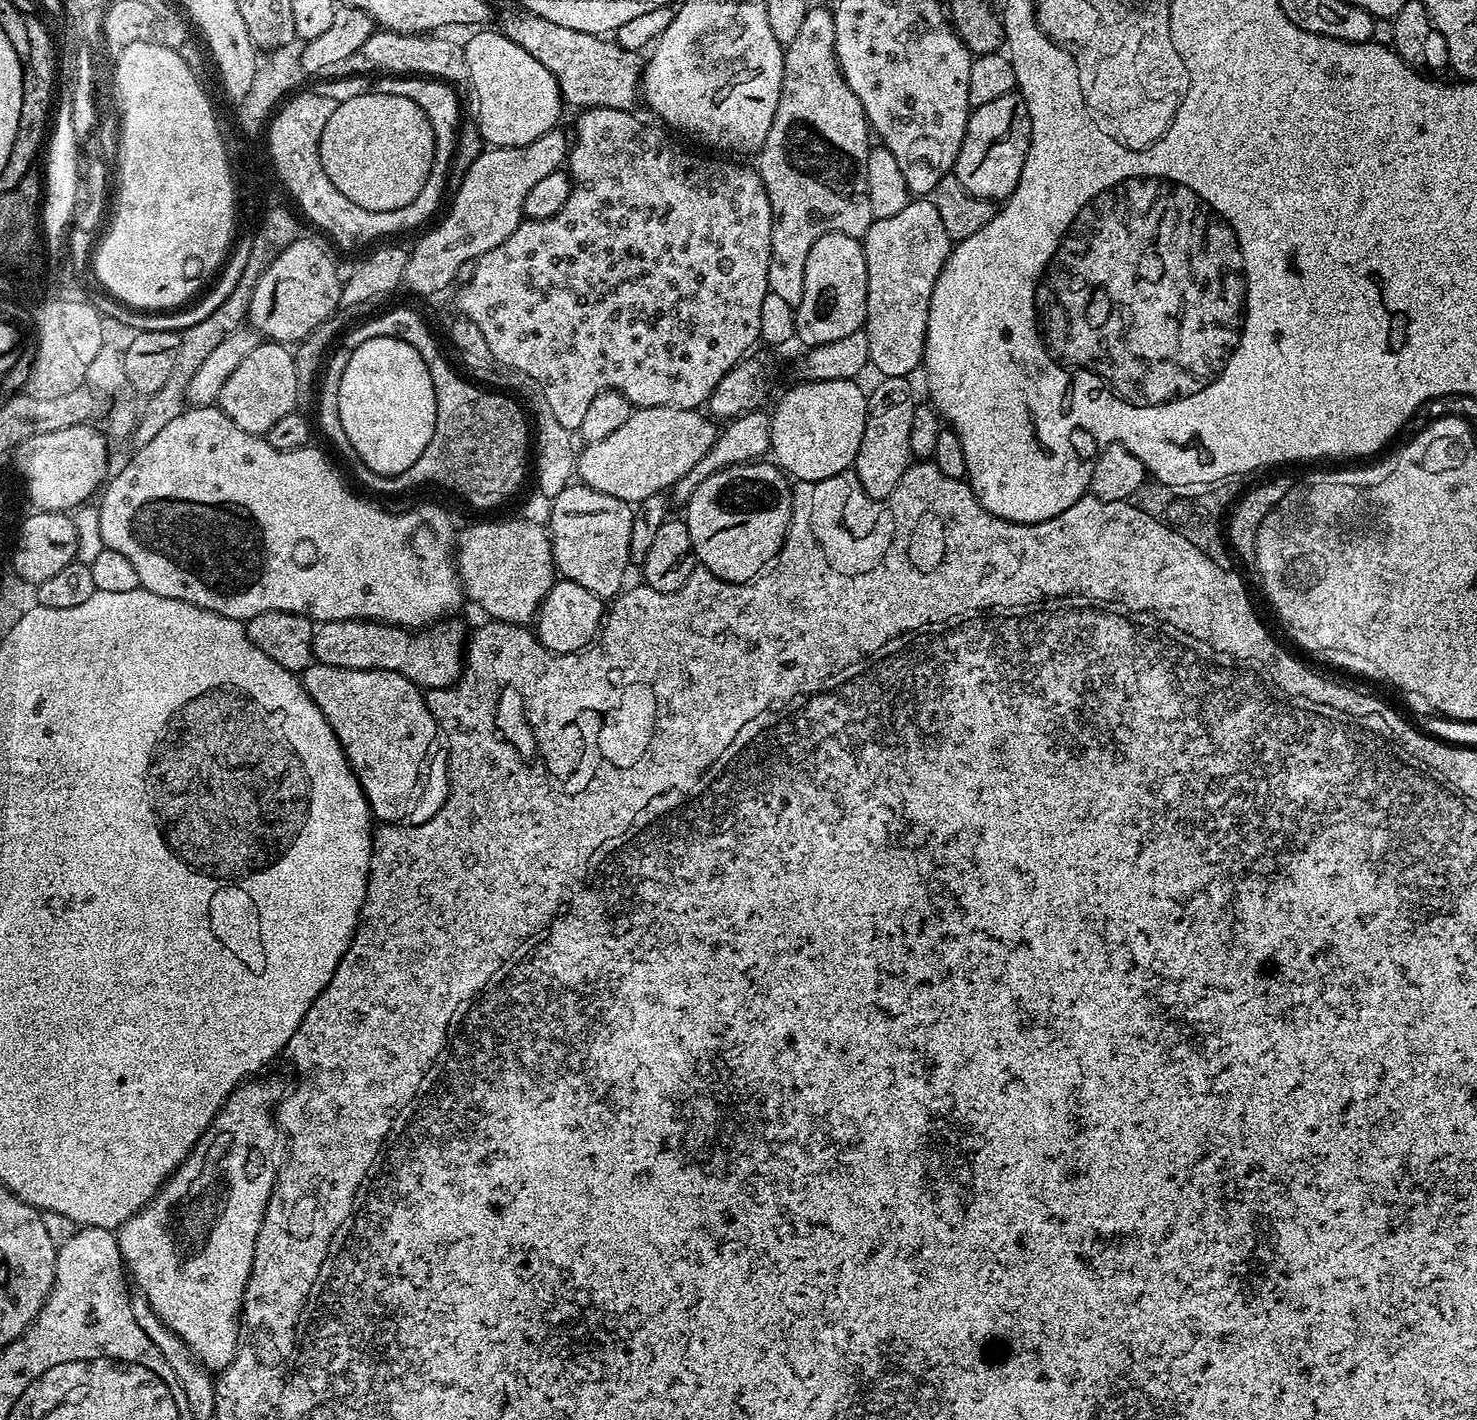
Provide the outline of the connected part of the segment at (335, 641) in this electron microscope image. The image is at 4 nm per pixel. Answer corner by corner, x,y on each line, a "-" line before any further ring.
444,618
423,630
409,630
394,624
382,624
375,620
335,620
317,623
312,630
312,659
317,664
338,666
350,670
390,670
410,678
421,690
448,688
460,679
466,655
466,632
456,618

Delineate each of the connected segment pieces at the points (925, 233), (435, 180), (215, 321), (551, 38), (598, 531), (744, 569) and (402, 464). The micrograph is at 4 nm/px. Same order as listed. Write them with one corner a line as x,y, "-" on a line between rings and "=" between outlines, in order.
912,198
901,212
891,218
873,220
862,237
862,243
868,271
866,318
862,331
866,334
866,342
870,342
871,367
876,367
881,377
911,377
912,371
919,369
924,359
930,294
934,294
934,282
938,282
938,274
952,253
954,242
946,234
946,226
942,226
938,206
934,206
928,198
=
408,76
408,92
412,92
412,100
414,102
418,102
418,106
420,107
421,110
424,111
424,113
426,114
426,118
430,118
430,126
434,130
434,138
436,139
437,146
436,146
436,161
433,162
430,174
426,178
426,186
422,186
422,190
420,191
420,196
414,202
410,202
406,206
402,206
404,212
399,212
398,210
386,210
385,212
373,212
371,214
362,214
360,209
354,206
354,202
350,202
350,198
346,198
346,194
342,194
340,191
338,191
338,189
334,186
334,182
330,182
330,178
326,178
326,176
320,176
320,168
280,168
280,170
278,171
278,172
284,172
284,178
282,179
280,184
282,185
283,190
285,189
286,191
288,191
289,194
292,195
294,199
296,199
297,206
300,207
302,211
304,211
305,217
303,216
303,219
305,221
307,221
306,219
308,219
310,223
317,224
317,226
320,227
321,230
324,231
326,235
333,236
333,238
336,239
337,242
340,243
341,246
344,248
356,248
359,246
359,244
369,243
368,245
371,245
373,242
376,242
376,241
371,242
371,240
376,240
379,238
379,236
392,236
395,233
396,234
407,233
408,230
406,229
406,227
404,227
404,224
410,224
414,230
419,229
422,226
422,224
425,223
424,225
427,225
429,223
429,221
427,222
427,220
430,219
431,216
434,215
436,212
436,203
439,202
440,195
442,195
444,192
444,179
446,179
448,176
448,163
450,163
452,160
451,144
454,143
456,140
456,127
458,127
460,124
460,100
458,97
456,97
457,89
453,87
453,85
442,80
433,80
431,78
425,78
422,76
=
272,212
272,216
267,218
268,224
262,224
264,232
254,232
251,237
250,258
246,262
246,270
242,270
242,278
238,278
238,286
234,286
234,290
222,301
218,310
210,310
210,314
206,314
202,322
194,322
194,326
180,333
178,362
174,362
170,378
166,378
162,390
143,401
144,409
141,410
140,417
135,417
130,440
136,448
146,446
146,442
152,441
173,418
178,418
178,414
184,412
188,404
188,383
194,378
194,374
198,374
198,366
202,366
207,356
220,345
222,338
234,334
234,330
241,328
247,321
250,298
254,298
254,286
258,278
268,269
270,262
274,262
274,258
278,258
278,254
282,254
282,250
286,250
286,246
290,246
301,235
301,221
295,215
284,216
284,212
=
513,6
504,17
498,20
499,31
510,42
518,42
526,54
534,54
560,87
560,98
565,105
573,104
576,110
586,108
609,108
627,112
635,109
641,99
642,56
631,52
608,38
591,36
578,30
566,30
566,26
554,26
546,18
538,18
532,12
=
579,482
569,484
562,494
551,497
550,504
552,513
546,519
546,527
552,537
552,557
557,573
563,579
578,582
578,586
586,586
586,590
595,596
619,596
630,569
633,505
=
761,458
759,460
751,460
745,464
735,464
729,468
718,470
714,474
710,474
710,478
706,478
706,482
702,482
698,486
698,490
694,490
691,500
686,505
688,513
682,516
685,524
690,530
690,542
692,543
692,552
696,555
697,561
706,570
710,570
718,578
722,578
731,584
747,584
748,581
756,579
761,572
765,571
771,565
772,561
776,559
777,554
780,553
780,548
784,544
784,539
788,533
788,527
792,521
792,484
789,477
775,463
769,462
767,459
=
397,336
370,338
349,352
338,386
342,430
350,438
355,459
360,459
368,472
402,474
418,462
434,434
436,395
430,370
426,370
422,354

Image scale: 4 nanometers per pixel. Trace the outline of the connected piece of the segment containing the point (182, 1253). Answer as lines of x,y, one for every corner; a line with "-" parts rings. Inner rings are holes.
256,1078
249,1079
239,1088
235,1088
226,1098
226,1102
220,1108
214,1122
202,1134
199,1142
192,1147
192,1153
173,1170
167,1182
157,1190
155,1198
140,1211
134,1213
126,1223
121,1224
116,1232
116,1245
120,1248
125,1269
130,1273
135,1287
136,1284
140,1287
137,1288
139,1295
146,1297
154,1314
158,1314
158,1318
162,1318
164,1325
170,1330
174,1330
174,1334
178,1334
178,1338
182,1338
182,1342
186,1342
186,1346
194,1353
196,1359
208,1370
219,1370
227,1366
236,1357
238,1345
242,1340
240,1319
244,1307
244,1291
248,1285
250,1270
254,1266
254,1246
258,1242
258,1230
262,1230
266,1206
270,1202
270,1194
276,1185
277,1170
272,1166
273,1132
272,1127
269,1127
266,1113
269,1097
270,1091
261,1087
260,1081

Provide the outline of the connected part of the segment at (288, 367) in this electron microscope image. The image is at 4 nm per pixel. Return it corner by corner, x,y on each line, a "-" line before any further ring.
262,342
226,378
226,386
222,386
218,407
242,430
246,430
255,436
264,436
274,426
274,422
279,422
285,414
290,414
297,407
296,395
298,394
298,378
296,377
295,355
285,345
279,342

